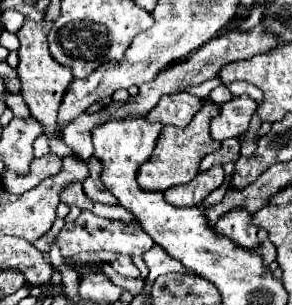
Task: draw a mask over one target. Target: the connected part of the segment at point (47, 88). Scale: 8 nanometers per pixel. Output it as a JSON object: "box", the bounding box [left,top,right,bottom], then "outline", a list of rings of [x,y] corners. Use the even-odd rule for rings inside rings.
{"box":[17,19,73,157],"outline":[[[25,19],[23,27],[17,31],[19,37],[19,81],[21,81],[21,93],[25,97],[25,103],[31,111],[31,115],[35,115],[35,119],[45,127],[45,135],[49,137],[49,147],[51,153],[59,155],[59,157],[67,157],[73,155],[71,149],[61,141],[61,137],[57,137],[55,127],[57,127],[57,107],[63,99],[63,93],[67,91],[73,75],[71,71],[67,71],[67,67],[55,63],[55,59],[51,59],[49,53],[49,45],[47,45],[47,35],[51,31],[51,23],[47,19],[41,21],[29,21]]]}

